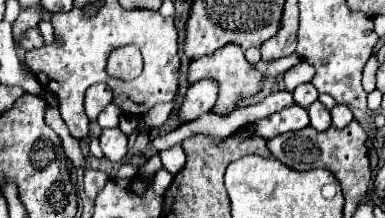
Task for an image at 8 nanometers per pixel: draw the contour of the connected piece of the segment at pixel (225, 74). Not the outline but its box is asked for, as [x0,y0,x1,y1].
[189,42,263,114]

